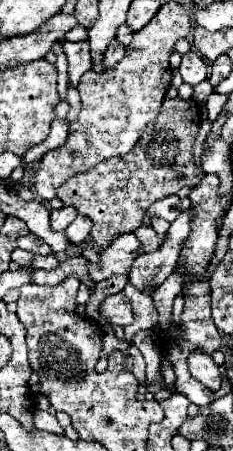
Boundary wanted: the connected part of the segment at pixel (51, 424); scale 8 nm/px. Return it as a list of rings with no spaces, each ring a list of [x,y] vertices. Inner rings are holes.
[[[40,409],[34,413],[34,427],[42,429],[42,431],[48,431],[48,433],[58,433],[58,435],[64,433],[64,429],[60,427],[56,415],[52,415],[48,411],[40,411]]]

